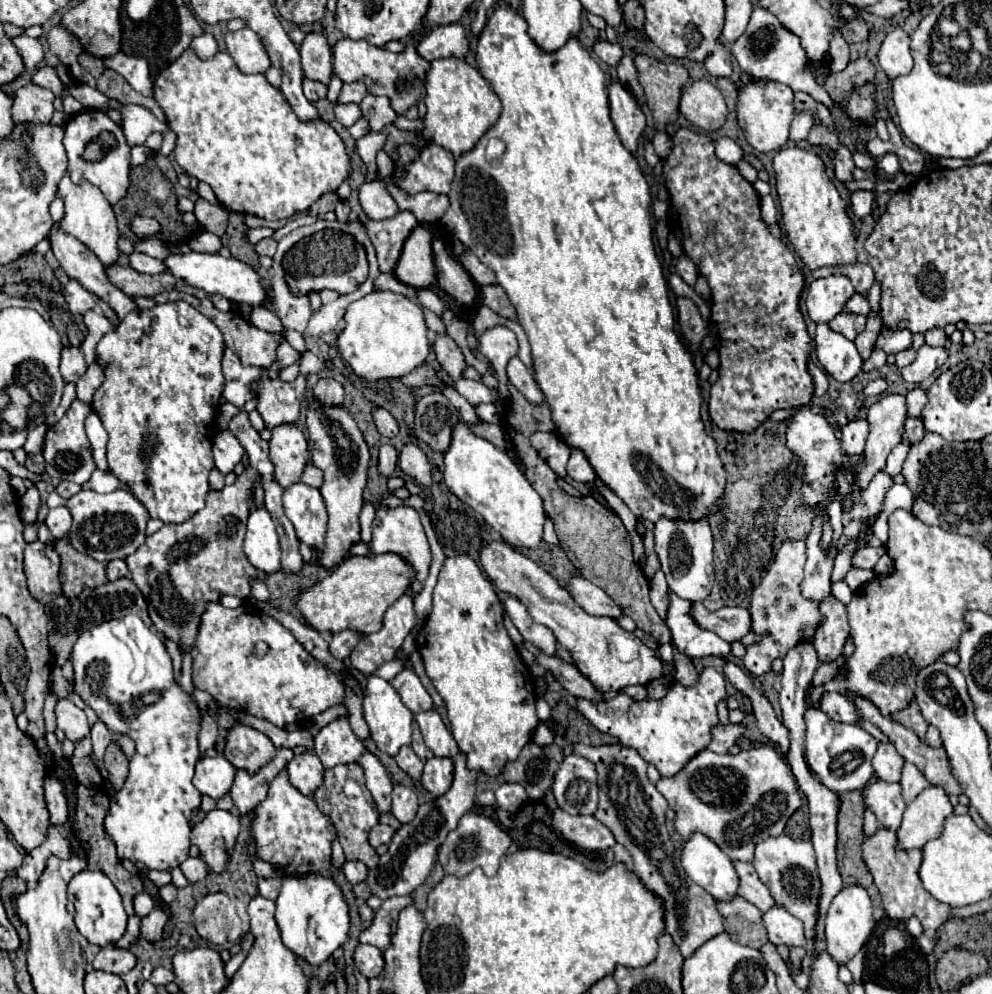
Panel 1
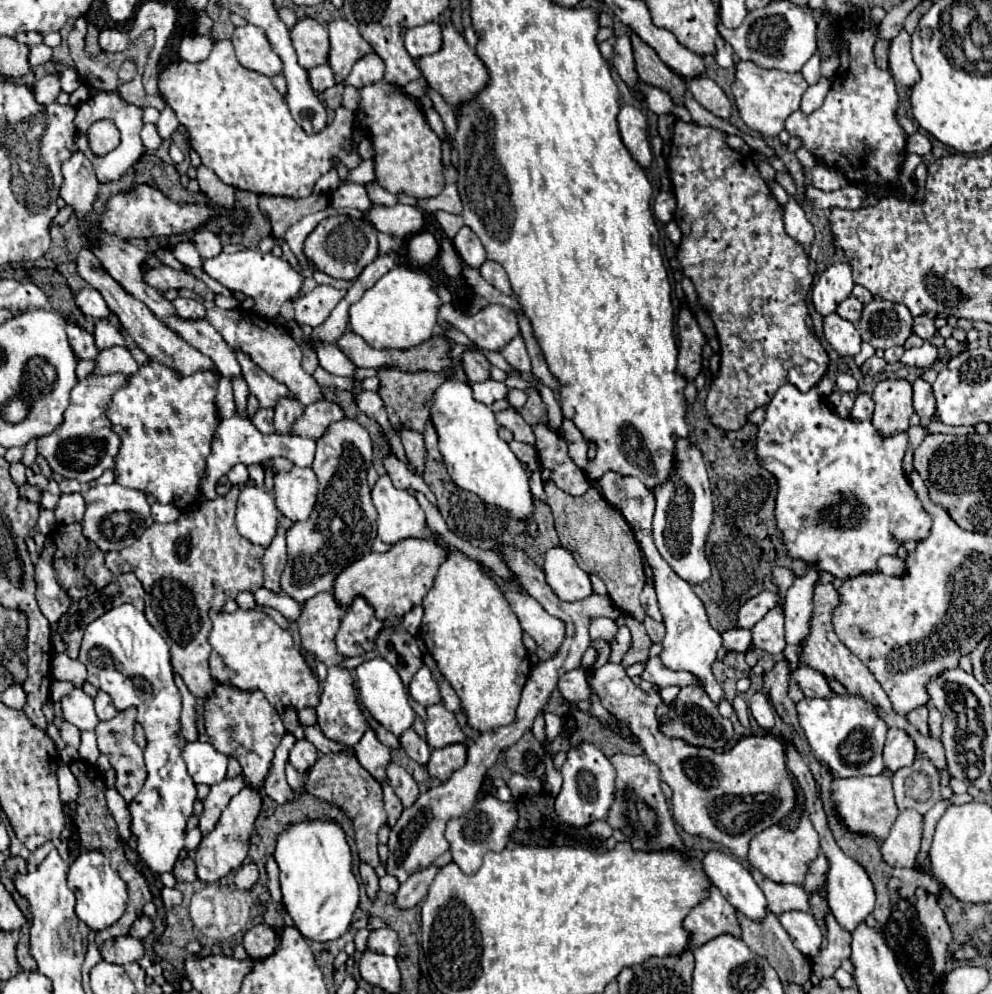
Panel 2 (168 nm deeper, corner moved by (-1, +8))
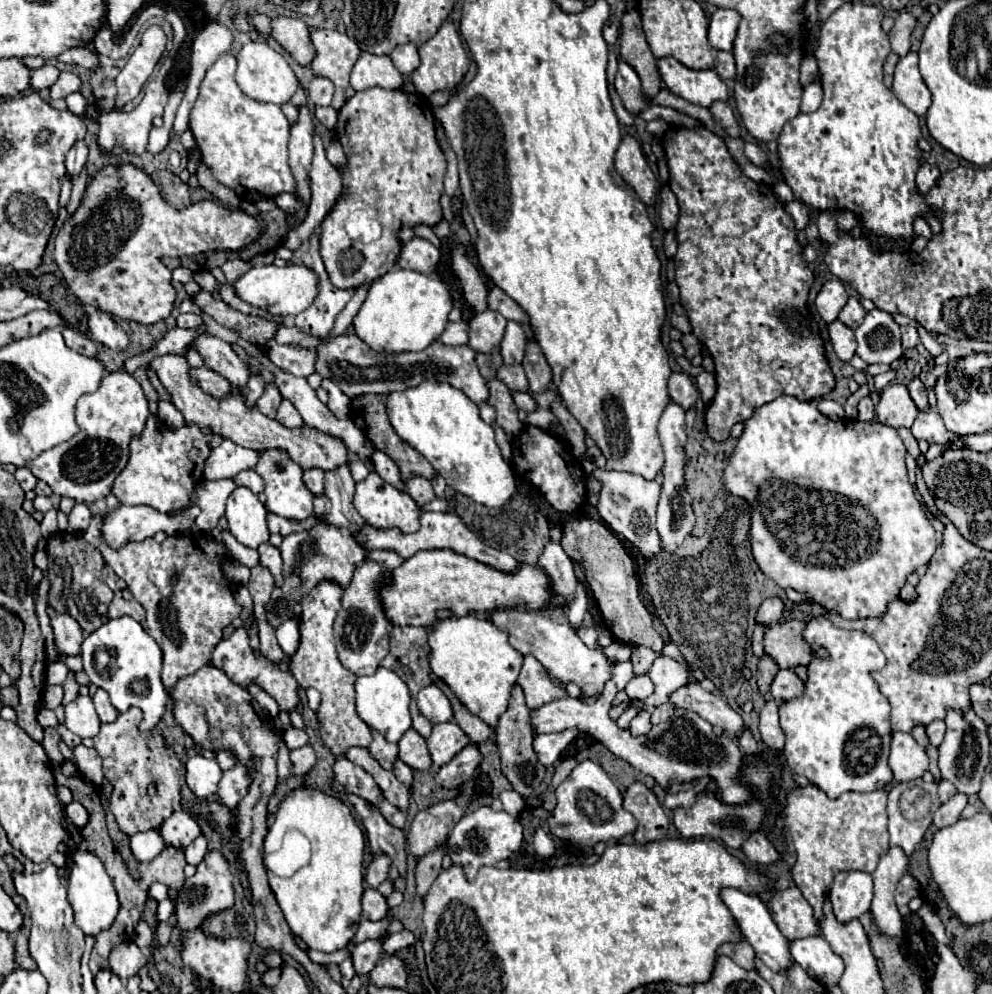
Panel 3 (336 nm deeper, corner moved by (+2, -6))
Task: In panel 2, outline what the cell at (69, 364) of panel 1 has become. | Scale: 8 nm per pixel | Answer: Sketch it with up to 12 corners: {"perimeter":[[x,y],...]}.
{"perimeter":[[68,323],[70,347],[78,359],[98,355],[90,333]]}

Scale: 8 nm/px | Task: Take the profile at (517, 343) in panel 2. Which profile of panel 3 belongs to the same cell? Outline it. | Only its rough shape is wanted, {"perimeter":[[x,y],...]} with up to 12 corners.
{"perimeter":[[509,321],[499,345],[505,365],[523,361],[527,337]]}

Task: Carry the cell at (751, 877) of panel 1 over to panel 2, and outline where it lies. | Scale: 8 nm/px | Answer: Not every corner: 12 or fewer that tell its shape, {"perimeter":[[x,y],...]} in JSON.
{"perimeter":[[750,869],[774,915],[808,911],[808,895],[798,885],[770,881]]}

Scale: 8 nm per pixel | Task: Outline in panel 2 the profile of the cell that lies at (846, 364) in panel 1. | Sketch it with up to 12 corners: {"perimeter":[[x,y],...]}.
{"perimeter":[[836,313],[824,317],[824,337],[840,357],[860,353],[856,325]]}

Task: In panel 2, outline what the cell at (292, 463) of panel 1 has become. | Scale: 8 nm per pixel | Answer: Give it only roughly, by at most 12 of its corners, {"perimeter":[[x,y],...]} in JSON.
{"perimeter":[[296,399],[274,409],[274,431],[294,435],[292,425],[304,413]]}

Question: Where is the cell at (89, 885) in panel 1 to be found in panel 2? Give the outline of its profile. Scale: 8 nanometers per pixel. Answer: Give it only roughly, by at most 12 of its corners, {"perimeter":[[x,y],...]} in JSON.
{"perimeter":[[100,851],[68,871],[76,915],[92,929],[126,911],[126,883]]}

